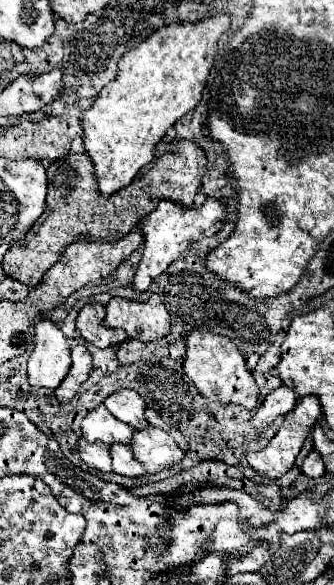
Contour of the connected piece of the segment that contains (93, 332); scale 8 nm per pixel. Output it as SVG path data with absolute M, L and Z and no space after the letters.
M87 305L77 315L77 331L85 341L97 345L99 349L127 341L127 333L123 333L123 329L105 329L103 319L105 319L103 305Z

